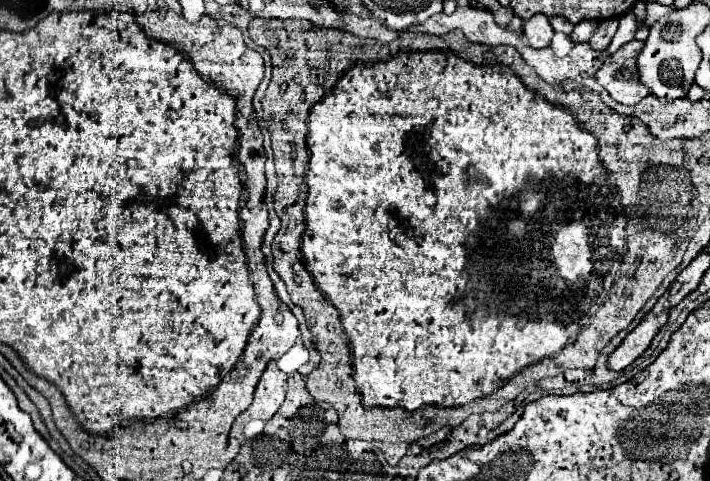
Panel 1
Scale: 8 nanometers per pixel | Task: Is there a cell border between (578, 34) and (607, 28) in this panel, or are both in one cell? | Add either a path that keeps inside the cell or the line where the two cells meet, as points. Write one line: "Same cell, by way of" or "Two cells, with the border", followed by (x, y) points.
Two cells, with the border (588, 43), (589, 37), (592, 37), (592, 34), (596, 29), (597, 21)

